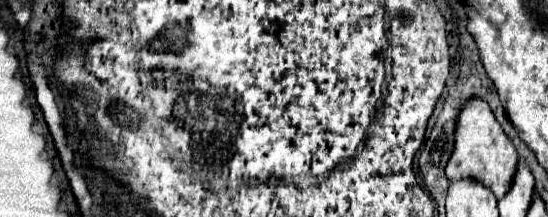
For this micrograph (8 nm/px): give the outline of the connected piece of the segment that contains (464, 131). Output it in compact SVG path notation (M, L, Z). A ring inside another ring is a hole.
M471 97L463 103L457 125L455 125L455 141L449 163L445 165L445 175L449 181L457 181L457 177L473 177L473 181L481 181L489 189L493 189L495 197L501 199L507 189L509 181L513 179L513 169L517 169L517 151L511 139L503 133L501 125L497 123L493 111L481 97Z

